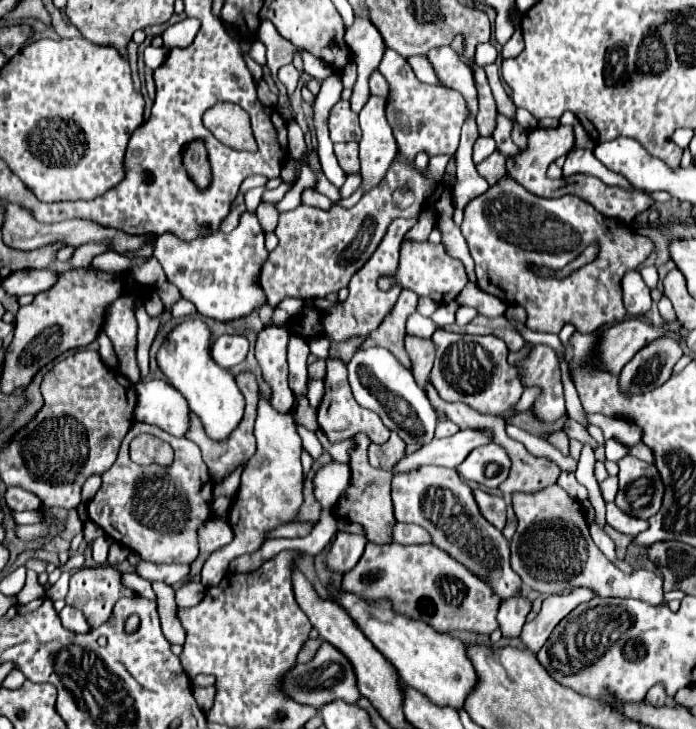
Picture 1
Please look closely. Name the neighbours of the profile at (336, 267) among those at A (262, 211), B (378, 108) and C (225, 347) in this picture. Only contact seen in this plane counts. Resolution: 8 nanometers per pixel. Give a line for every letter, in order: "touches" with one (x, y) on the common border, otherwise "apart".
A: touches (277, 223)
B: touches (381, 179)
C: apart

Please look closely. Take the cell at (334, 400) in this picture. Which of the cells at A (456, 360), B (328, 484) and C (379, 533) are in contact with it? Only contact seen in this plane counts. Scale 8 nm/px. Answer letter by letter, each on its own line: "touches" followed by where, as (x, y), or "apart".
A: apart
B: apart
C: touches (364, 433)

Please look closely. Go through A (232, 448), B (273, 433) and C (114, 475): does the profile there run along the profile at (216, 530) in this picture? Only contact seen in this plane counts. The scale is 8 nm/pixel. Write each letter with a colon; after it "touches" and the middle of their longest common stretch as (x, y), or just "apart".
A: apart
B: touches (219, 547)
C: touches (198, 540)

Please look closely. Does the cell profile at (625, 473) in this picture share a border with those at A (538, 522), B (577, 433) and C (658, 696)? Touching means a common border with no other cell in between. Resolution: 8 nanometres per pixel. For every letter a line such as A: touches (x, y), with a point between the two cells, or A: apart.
A: apart
B: apart
C: apart

